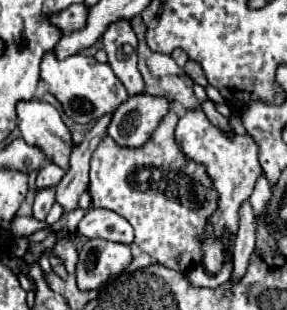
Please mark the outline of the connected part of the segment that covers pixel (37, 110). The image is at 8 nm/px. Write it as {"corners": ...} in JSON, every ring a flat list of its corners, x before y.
{"corners":[[31,99,17,103,17,117,21,137,29,145,39,145,49,161,67,169,71,153,71,133,63,125,59,111,51,103]]}

